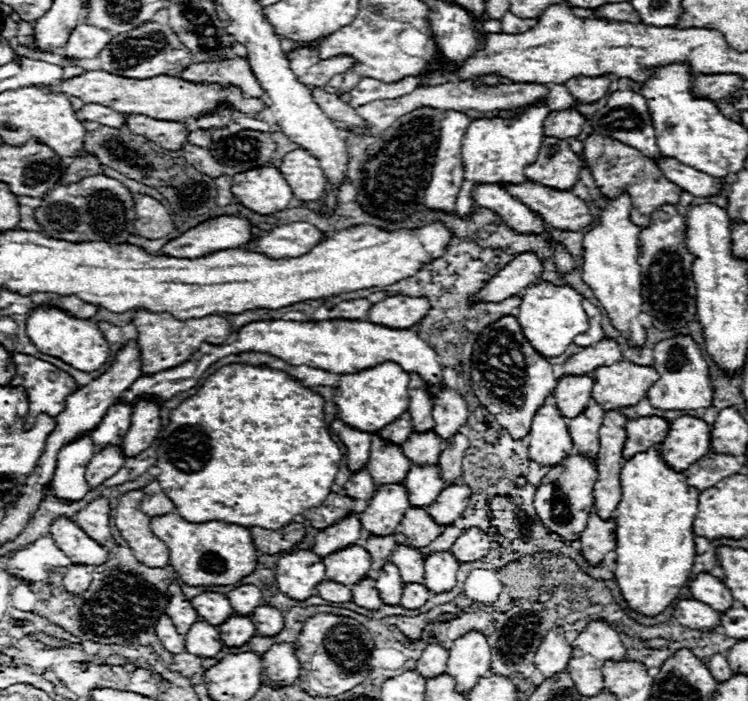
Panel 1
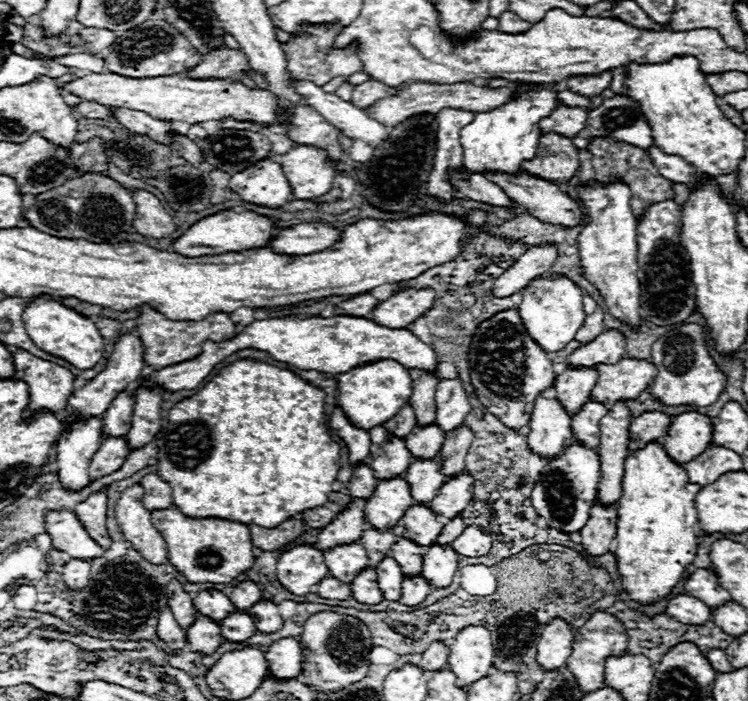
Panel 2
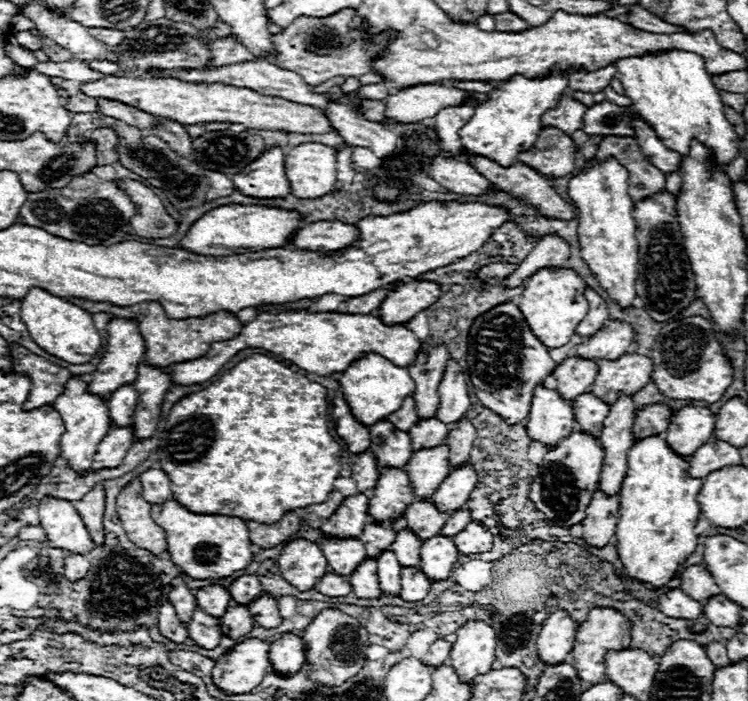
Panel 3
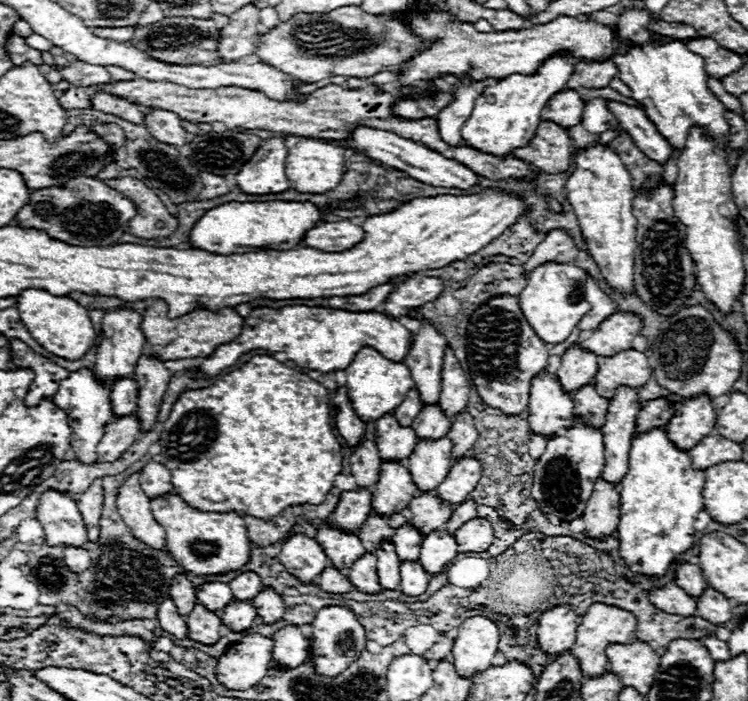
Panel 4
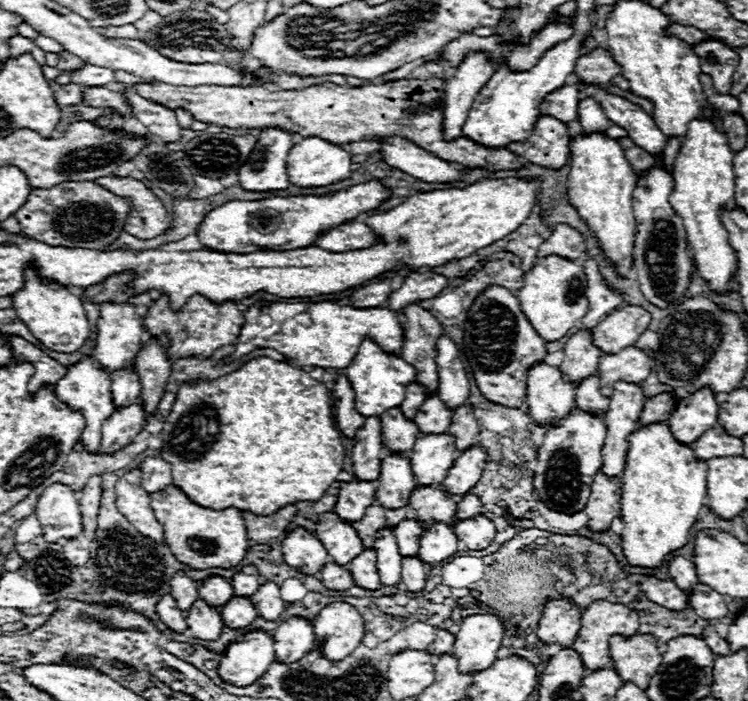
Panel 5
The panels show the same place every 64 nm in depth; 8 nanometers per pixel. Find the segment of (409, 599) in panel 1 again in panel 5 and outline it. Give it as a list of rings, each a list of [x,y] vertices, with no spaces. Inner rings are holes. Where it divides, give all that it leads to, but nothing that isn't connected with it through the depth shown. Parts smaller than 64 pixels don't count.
[[[402,558],[402,584],[408,592],[420,592],[426,586],[428,566],[418,558]]]

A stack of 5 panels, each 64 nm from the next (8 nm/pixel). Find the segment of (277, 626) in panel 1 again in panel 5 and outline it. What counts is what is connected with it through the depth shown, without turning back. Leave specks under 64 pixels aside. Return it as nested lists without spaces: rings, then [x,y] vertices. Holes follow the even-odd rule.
[[[264,582],[250,600],[264,620],[276,620],[286,610],[284,600],[280,598],[280,588],[274,582]]]

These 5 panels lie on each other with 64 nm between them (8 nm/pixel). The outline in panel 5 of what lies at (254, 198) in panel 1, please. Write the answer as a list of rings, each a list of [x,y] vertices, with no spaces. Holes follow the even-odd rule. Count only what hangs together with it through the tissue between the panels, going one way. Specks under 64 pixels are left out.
[[[266,128],[258,138],[254,152],[238,170],[238,182],[250,192],[284,190],[290,186],[286,174],[286,156],[292,148],[290,132]]]

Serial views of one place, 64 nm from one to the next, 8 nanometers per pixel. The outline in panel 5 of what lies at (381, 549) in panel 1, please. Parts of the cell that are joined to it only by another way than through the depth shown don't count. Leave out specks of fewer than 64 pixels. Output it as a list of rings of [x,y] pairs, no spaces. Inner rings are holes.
[[[370,506],[368,516],[364,516],[364,520],[354,524],[354,530],[358,532],[358,536],[360,536],[360,540],[364,542],[366,548],[374,548],[376,534],[382,528],[388,528],[388,524],[386,524],[386,518],[384,518],[384,508],[378,508],[378,506]]]

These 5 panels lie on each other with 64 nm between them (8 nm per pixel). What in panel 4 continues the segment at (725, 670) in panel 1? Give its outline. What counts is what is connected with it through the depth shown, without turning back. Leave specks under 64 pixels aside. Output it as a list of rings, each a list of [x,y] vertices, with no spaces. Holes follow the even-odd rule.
[[[706,636],[706,640],[702,640],[702,644],[706,646],[706,650],[710,652],[710,656],[716,660],[716,662],[722,662],[722,660],[730,660],[730,650],[728,650],[728,644],[718,640],[716,636]],[[722,650],[724,650],[724,656],[722,656]]]

